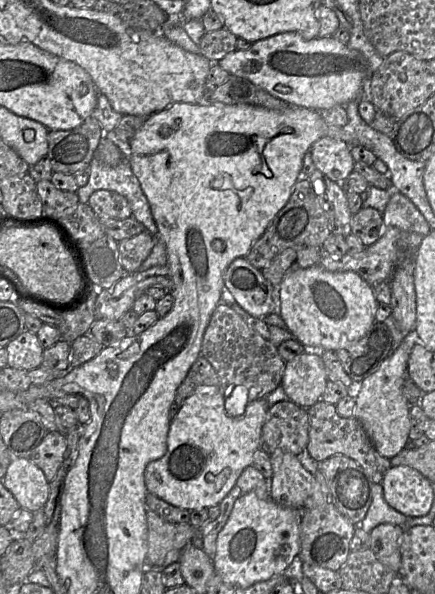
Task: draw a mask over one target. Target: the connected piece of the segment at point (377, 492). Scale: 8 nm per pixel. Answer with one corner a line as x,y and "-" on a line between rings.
377,482
373,483
371,505
358,526
368,533
379,524
390,523
403,526
410,517
392,508
384,498
382,484
377,484

